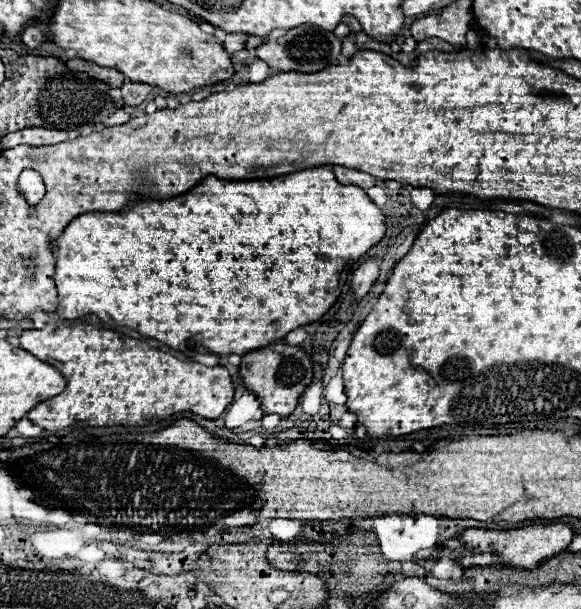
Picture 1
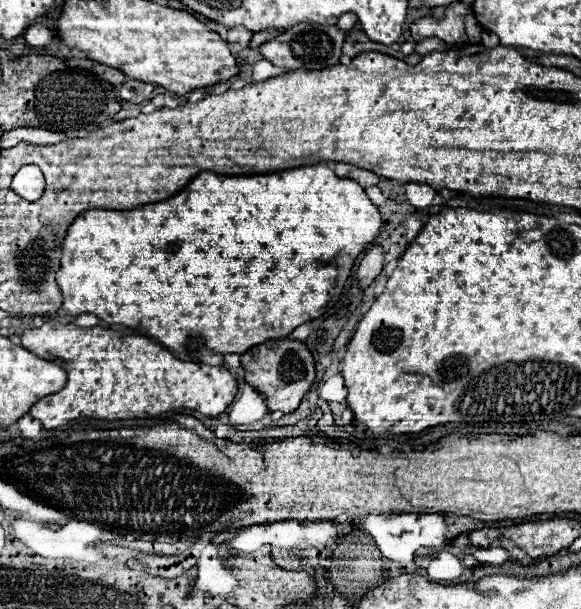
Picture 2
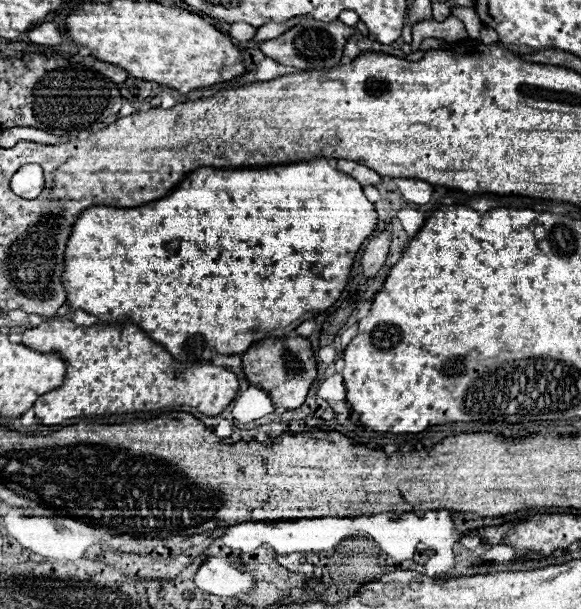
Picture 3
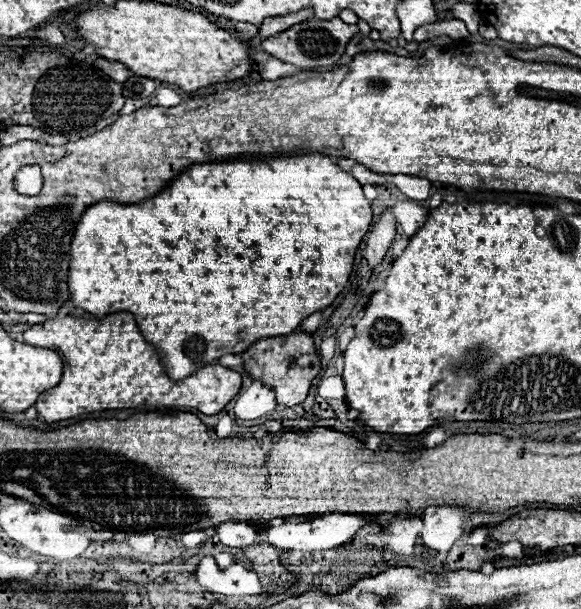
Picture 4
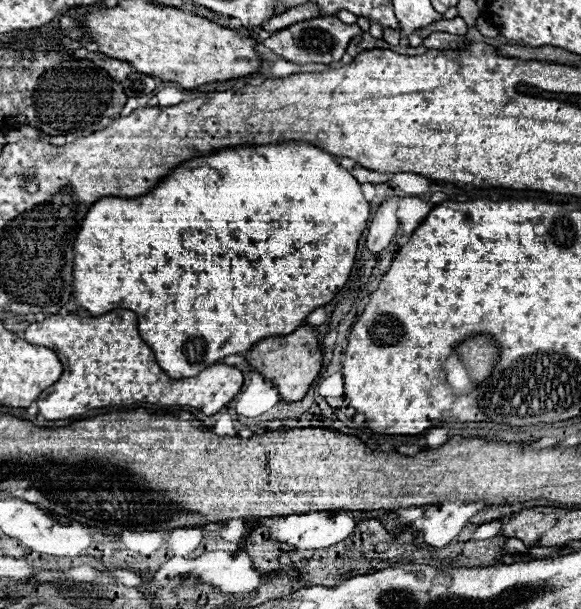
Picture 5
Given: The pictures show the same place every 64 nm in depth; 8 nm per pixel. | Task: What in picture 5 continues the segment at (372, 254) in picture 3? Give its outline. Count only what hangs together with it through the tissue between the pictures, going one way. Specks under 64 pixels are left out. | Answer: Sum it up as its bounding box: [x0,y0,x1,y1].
[366,196,400,254]

